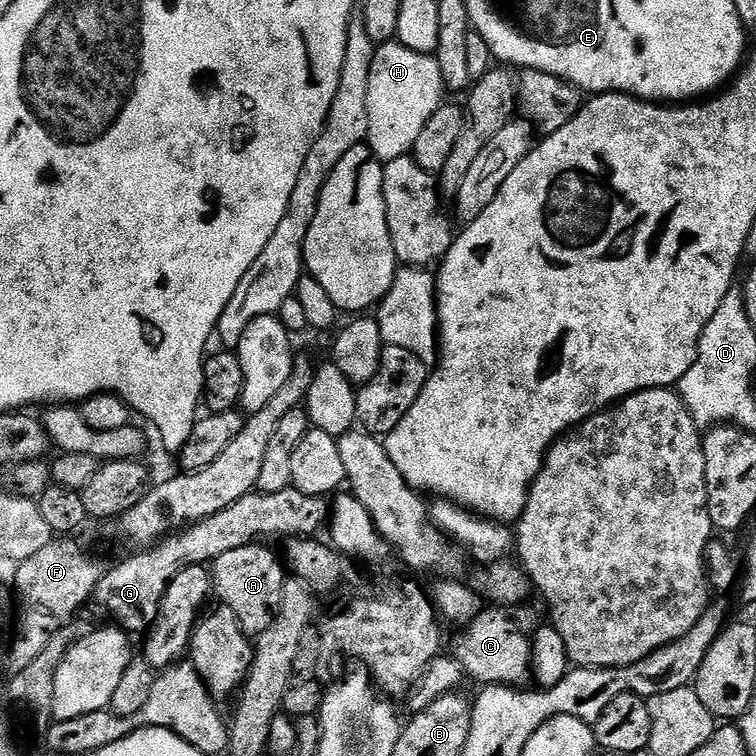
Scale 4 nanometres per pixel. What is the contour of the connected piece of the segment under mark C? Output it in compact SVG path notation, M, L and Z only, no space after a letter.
M485 606L469 624L457 631L450 655L460 664L465 677L477 680L477 685L507 684L510 688L520 688L532 675L532 641L529 633L524 633L500 606Z

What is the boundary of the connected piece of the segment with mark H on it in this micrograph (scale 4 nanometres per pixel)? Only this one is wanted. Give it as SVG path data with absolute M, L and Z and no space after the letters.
M399 42L379 45L370 62L370 86L366 89L368 149L381 162L409 155L418 134L445 100L442 70L438 70L435 55L416 53Z

